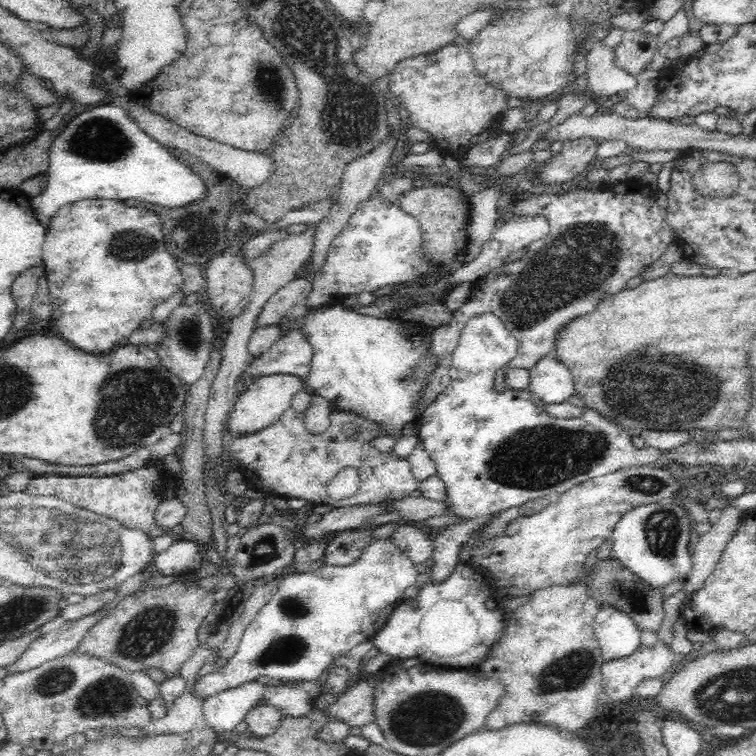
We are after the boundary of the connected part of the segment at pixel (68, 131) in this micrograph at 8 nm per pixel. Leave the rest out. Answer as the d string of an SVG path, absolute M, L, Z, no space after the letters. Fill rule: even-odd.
M110 104L82 112L51 142L49 168L45 175L47 187L38 196L31 197L31 204L39 223L46 228L60 206L79 200L140 200L172 210L202 203L210 192L204 178L194 174L185 162L180 161L164 145L144 133L124 110Z

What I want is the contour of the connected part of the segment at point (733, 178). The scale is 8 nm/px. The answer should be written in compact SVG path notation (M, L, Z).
M708 163L694 173L694 188L703 196L726 198L726 194L736 190L738 180L736 168L731 163Z

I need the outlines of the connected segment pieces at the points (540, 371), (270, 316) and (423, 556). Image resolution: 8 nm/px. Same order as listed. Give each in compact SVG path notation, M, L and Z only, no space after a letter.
M551 355L535 364L529 373L531 382L528 390L544 404L562 404L576 394L570 371L556 362Z
M308 278L288 281L274 296L270 297L260 311L257 322L258 331L262 327L276 326L292 306L306 302L312 291L313 286Z
M398 523L386 540L415 565L426 562L432 556L430 539L416 523Z

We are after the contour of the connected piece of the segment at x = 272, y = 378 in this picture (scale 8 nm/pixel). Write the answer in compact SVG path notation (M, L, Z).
M274 374L254 379L253 384L242 391L234 400L232 410L228 412L224 427L226 432L234 439L244 439L248 435L255 435L272 426L284 410L290 407L292 396L303 388L304 381L289 374Z

